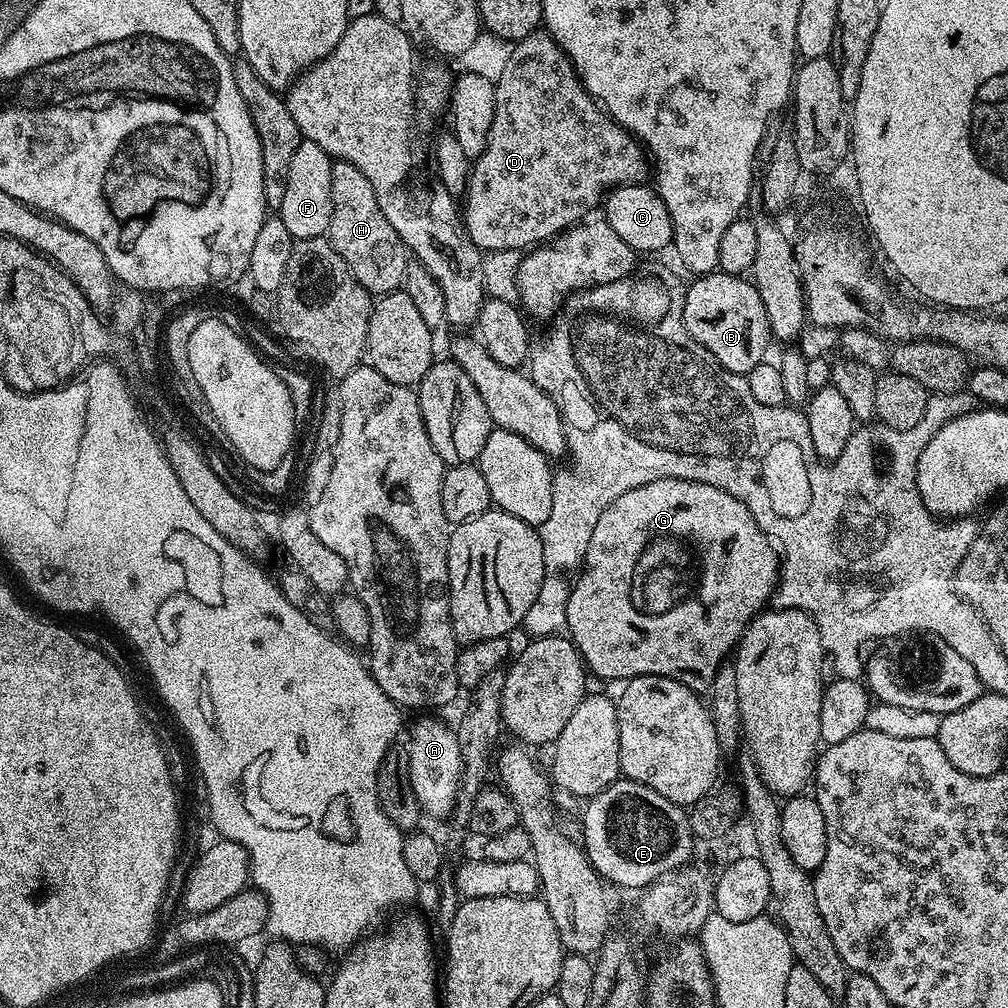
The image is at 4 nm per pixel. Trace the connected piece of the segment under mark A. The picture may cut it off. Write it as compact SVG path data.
M424 714L410 730L410 742L407 741L409 787L413 799L428 815L447 817L454 806L459 774L461 772L460 746L455 729L450 725Z

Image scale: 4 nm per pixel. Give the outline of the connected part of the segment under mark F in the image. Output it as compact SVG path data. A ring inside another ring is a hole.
M301 139L298 151L290 162L290 174L286 174L286 194L278 209L278 219L286 225L286 230L290 230L293 241L318 238L327 233L332 213L330 178L333 163L332 157L322 150L322 146Z

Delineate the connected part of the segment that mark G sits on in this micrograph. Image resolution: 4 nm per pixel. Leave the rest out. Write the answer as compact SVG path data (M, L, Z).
M669 476L658 482L646 482L646 486L626 490L622 498L614 498L614 502L610 502L610 506L602 510L602 518L598 518L598 526L594 526L594 535L591 536L590 546L586 550L584 567L575 577L570 602L566 606L566 632L576 645L587 671L593 676L601 676L606 682L627 682L635 676L665 676L689 686L707 685L721 663L729 659L734 645L740 641L756 613L765 611L766 605L773 599L776 585L780 582L781 567L782 556L777 545L760 529L758 522L754 522L750 510L746 510L746 506L726 490Z

